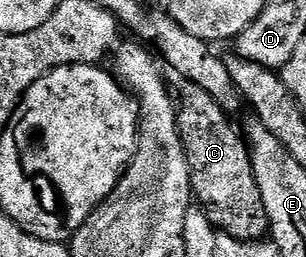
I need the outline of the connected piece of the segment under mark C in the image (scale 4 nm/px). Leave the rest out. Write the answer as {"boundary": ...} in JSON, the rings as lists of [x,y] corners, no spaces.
{"boundary":[[[168,68],[165,76],[177,102],[179,134],[189,159],[194,200],[220,234],[238,241],[260,240],[268,232],[268,219],[254,178],[247,142],[240,130],[231,126],[232,118],[205,87],[197,87],[197,83],[185,79],[176,69]]]}

